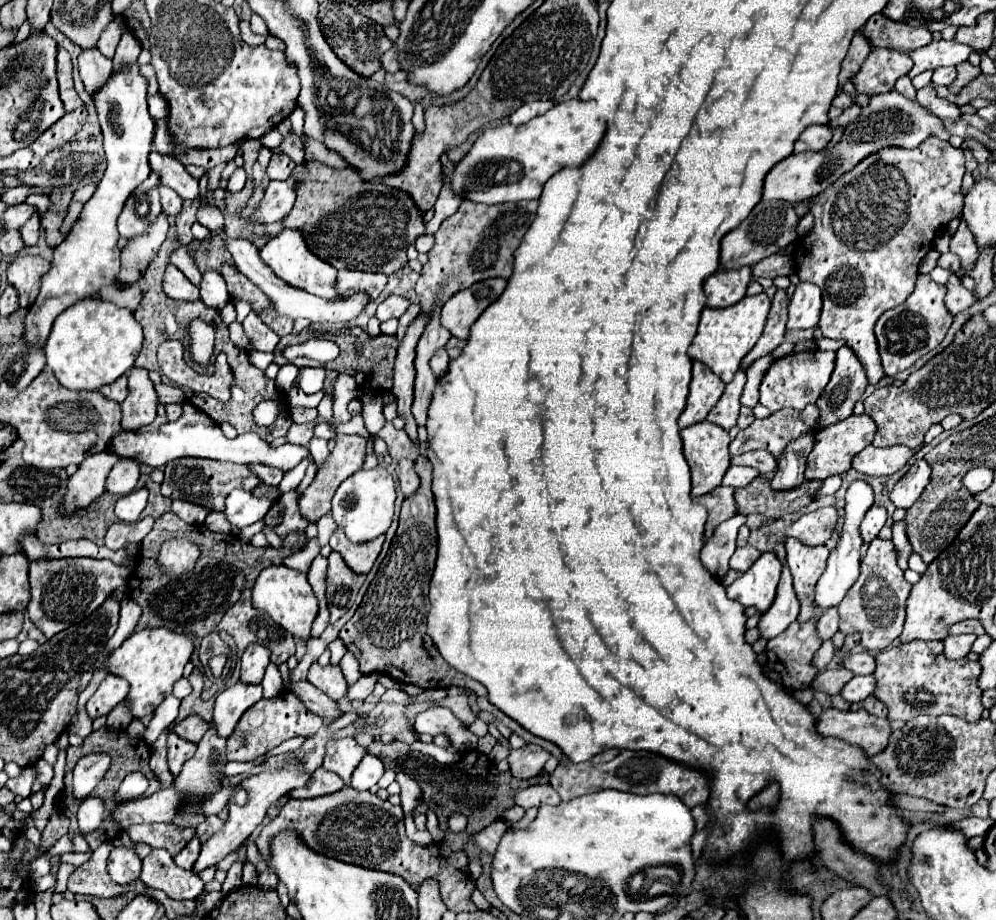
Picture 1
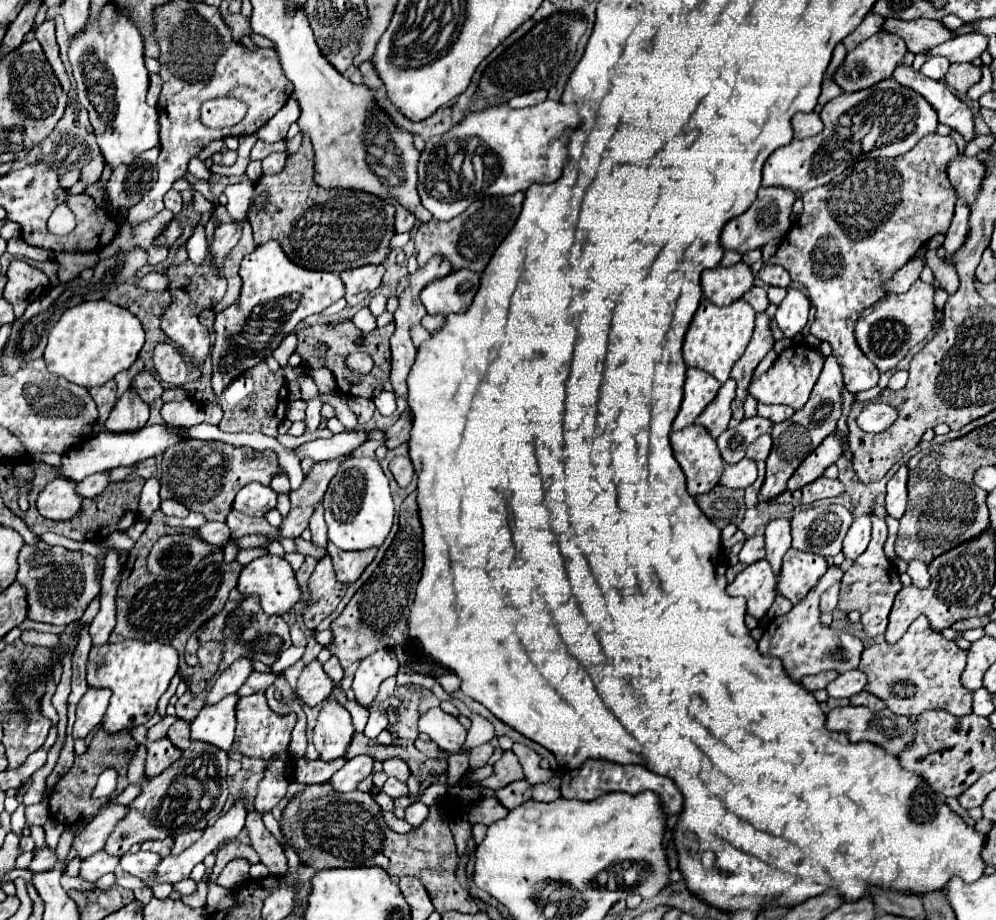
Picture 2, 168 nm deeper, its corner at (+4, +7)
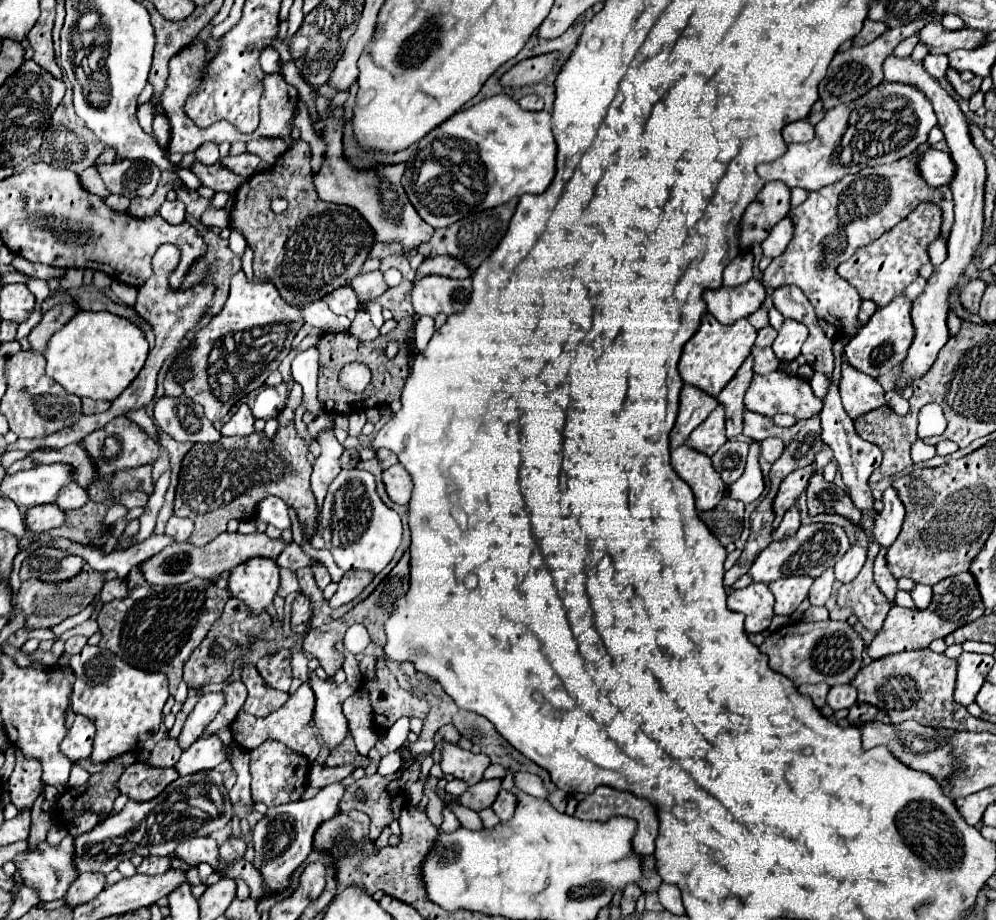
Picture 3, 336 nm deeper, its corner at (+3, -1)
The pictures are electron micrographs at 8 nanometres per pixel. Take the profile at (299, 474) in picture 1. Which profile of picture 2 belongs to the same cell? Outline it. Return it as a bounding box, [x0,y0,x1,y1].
[233,482,277,516]

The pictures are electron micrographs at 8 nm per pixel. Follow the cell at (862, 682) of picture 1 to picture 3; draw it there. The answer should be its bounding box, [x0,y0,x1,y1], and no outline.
[828,684,856,710]

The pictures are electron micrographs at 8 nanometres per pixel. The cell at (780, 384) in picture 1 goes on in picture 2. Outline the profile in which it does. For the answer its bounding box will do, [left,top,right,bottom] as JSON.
[749,344,823,410]

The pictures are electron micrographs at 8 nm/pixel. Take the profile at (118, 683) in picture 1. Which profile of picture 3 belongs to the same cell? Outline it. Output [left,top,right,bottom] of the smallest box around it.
[60,716,96,760]

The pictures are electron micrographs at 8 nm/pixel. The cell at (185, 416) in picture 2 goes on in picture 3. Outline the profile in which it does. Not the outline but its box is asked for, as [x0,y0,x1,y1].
[154,396,222,442]

